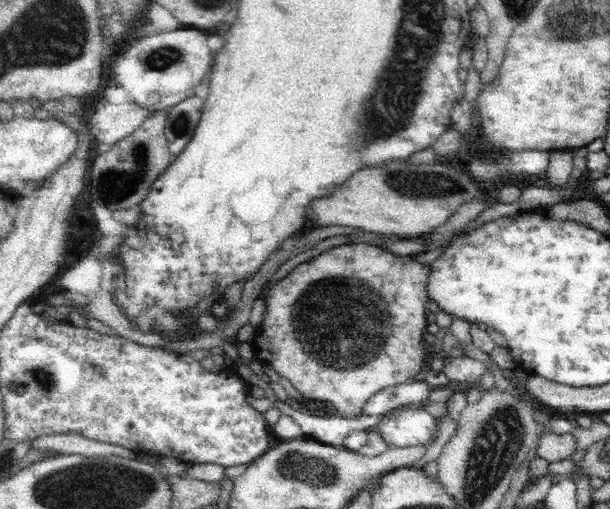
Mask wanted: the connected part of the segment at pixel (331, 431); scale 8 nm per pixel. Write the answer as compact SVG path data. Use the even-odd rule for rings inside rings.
M277 403L277 409L282 415L287 415L297 425L300 425L304 435L311 439L324 443L329 447L342 447L347 435L351 431L367 429L367 427L376 427L383 417L369 417L361 414L359 417L345 419L341 416L327 417L326 415L307 415L303 411L297 411L293 407L282 403Z

